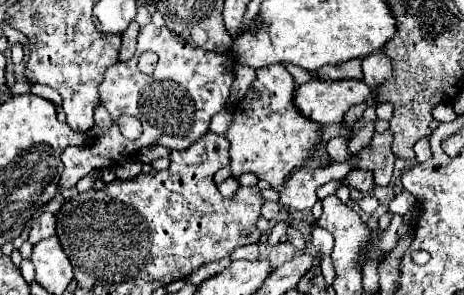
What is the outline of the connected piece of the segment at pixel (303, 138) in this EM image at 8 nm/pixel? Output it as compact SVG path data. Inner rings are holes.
M267 66L257 70L255 82L247 90L239 108L233 112L231 126L225 132L231 142L229 152L233 176L255 172L273 188L281 188L287 176L307 162L313 146L319 142L321 126L309 118L303 118L295 110L295 104L291 102L293 90L295 84L285 66Z

